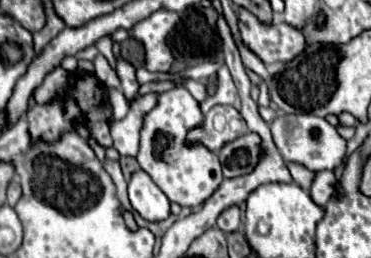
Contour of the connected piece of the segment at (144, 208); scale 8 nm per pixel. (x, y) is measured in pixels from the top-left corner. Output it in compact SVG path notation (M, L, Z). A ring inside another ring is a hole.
M135 171L129 181L129 201L147 221L163 221L171 215L167 195L155 185L145 171Z

